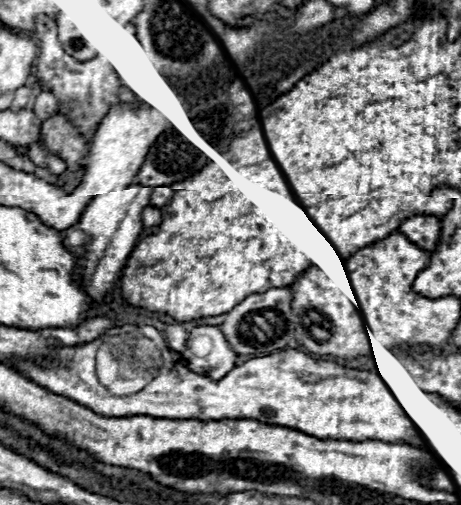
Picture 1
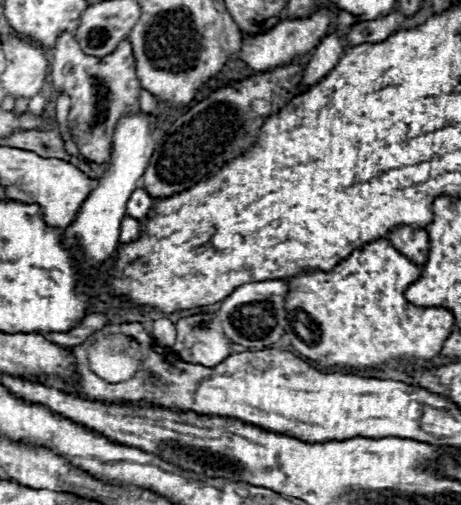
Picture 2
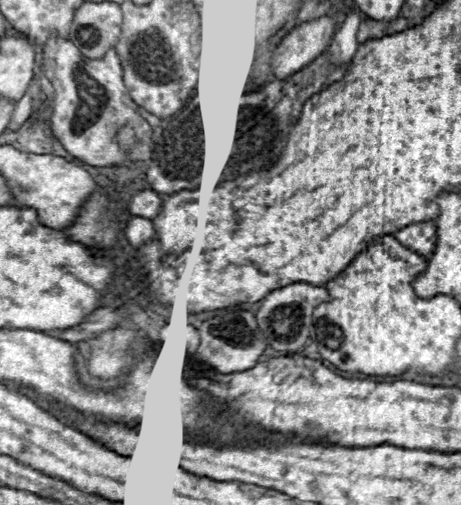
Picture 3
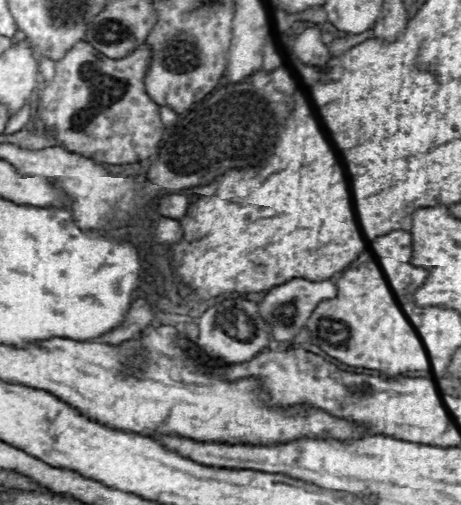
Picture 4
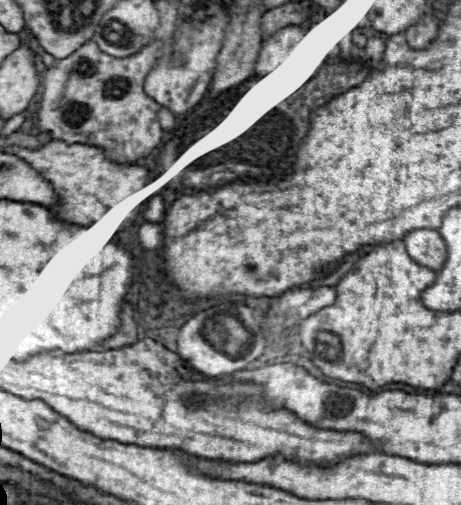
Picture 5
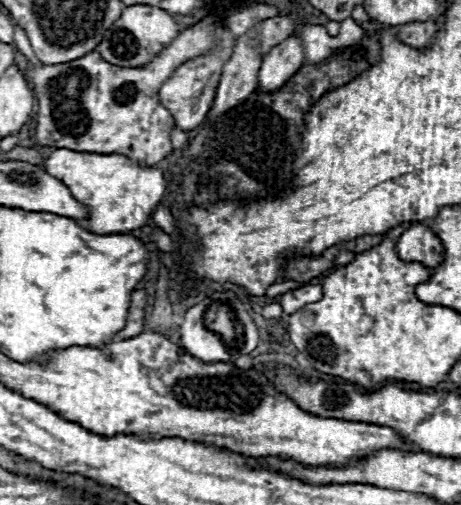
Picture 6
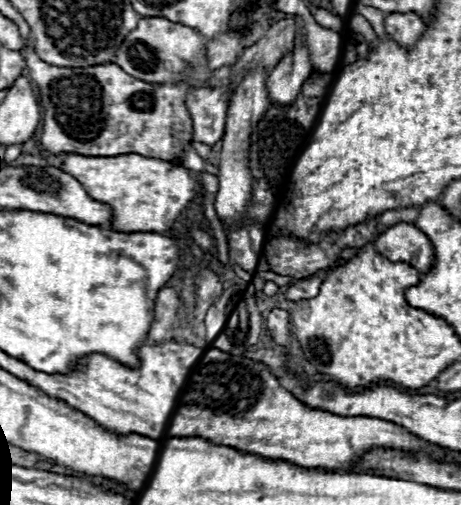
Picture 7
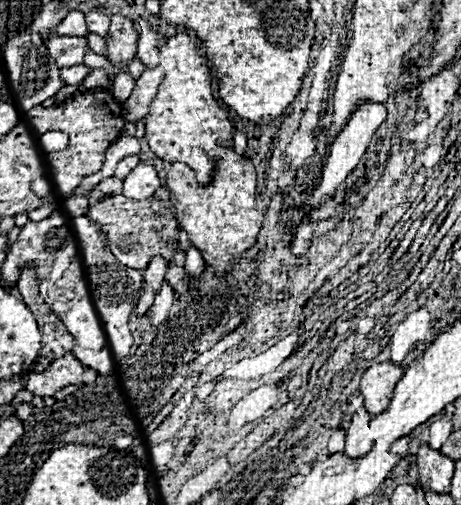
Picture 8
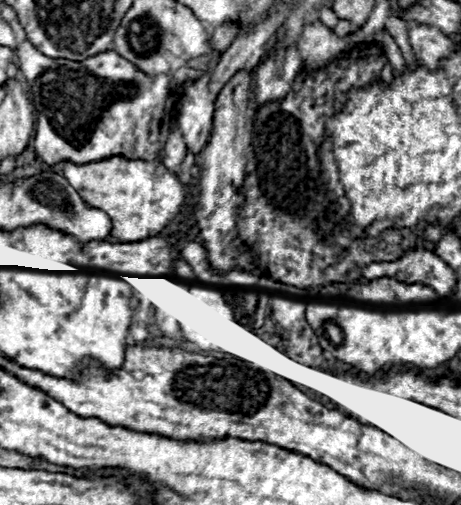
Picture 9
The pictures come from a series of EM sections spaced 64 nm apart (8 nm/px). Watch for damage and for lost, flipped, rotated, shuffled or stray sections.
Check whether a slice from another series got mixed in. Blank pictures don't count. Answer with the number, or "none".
8

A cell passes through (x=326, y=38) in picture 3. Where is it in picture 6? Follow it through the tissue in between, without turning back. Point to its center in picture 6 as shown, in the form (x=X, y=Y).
(x=287, y=58)

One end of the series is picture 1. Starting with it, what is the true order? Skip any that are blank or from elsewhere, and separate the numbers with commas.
1, 2, 3, 4, 5, 6, 7, 9

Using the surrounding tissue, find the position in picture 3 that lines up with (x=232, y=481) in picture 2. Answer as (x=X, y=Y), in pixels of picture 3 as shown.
(x=243, y=491)

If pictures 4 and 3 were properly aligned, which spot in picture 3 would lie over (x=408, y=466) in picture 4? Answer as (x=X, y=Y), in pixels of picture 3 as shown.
(x=408, y=473)

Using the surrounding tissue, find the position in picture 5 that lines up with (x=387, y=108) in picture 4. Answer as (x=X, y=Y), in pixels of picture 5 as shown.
(x=419, y=106)

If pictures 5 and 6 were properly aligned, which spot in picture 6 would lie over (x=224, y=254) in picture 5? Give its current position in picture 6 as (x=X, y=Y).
(x=220, y=257)

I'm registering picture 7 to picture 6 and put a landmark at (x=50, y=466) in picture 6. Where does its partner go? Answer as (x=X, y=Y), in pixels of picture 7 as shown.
(x=67, y=470)

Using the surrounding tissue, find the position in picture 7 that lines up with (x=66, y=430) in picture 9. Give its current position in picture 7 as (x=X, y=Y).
(x=84, y=431)

